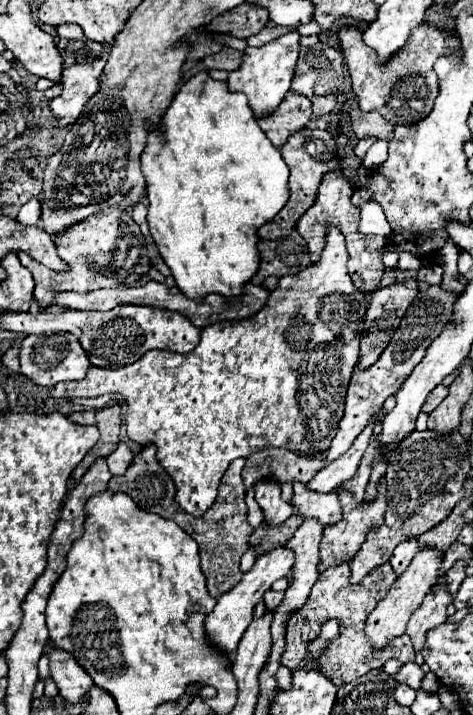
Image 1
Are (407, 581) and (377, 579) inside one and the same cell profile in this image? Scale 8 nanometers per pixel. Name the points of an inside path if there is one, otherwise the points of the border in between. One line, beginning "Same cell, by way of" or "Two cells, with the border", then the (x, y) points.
Two cells, with the border (398, 576), (391, 585), (389, 592), (385, 595), (385, 598), (380, 603), (377, 603), (373, 612), (367, 617), (367, 622), (365, 623), (366, 633)

